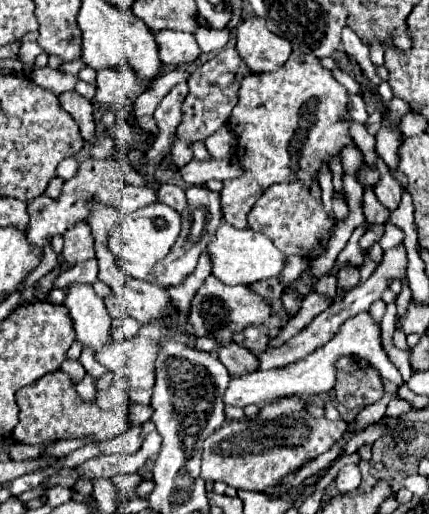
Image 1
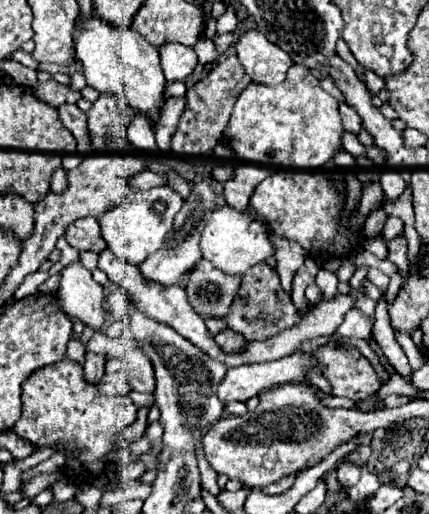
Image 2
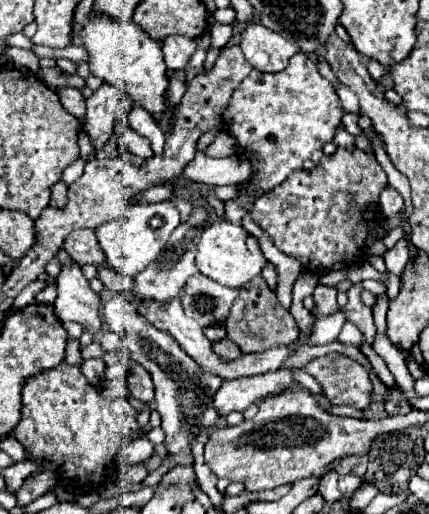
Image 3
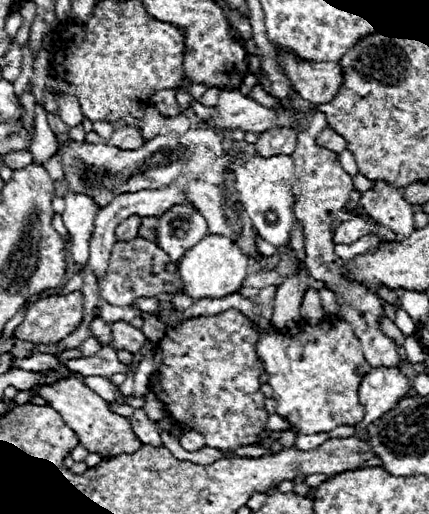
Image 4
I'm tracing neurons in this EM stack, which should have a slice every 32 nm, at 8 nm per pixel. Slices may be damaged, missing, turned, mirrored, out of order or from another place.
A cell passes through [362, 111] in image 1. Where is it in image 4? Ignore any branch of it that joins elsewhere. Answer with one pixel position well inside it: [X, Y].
[304, 443]

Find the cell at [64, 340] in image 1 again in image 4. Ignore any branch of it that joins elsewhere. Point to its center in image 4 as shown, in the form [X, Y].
[211, 57]

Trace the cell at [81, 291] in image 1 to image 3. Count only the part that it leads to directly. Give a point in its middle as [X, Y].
[76, 303]

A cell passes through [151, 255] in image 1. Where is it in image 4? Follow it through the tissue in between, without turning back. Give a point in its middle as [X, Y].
[263, 185]

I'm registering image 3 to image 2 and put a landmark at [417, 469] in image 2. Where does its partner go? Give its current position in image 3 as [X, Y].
[416, 475]

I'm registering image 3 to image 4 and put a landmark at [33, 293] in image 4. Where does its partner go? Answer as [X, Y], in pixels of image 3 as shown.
[322, 408]

